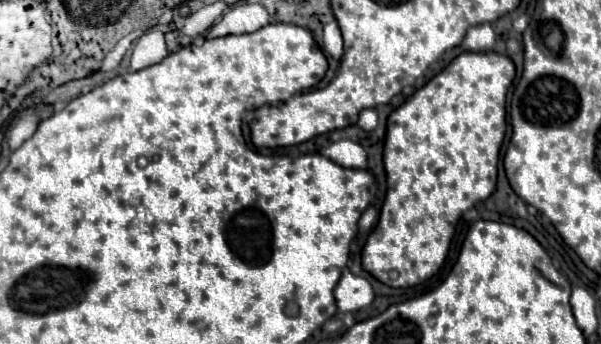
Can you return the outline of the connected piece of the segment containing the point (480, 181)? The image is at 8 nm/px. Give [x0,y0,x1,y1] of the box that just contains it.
[363,52,515,288]

